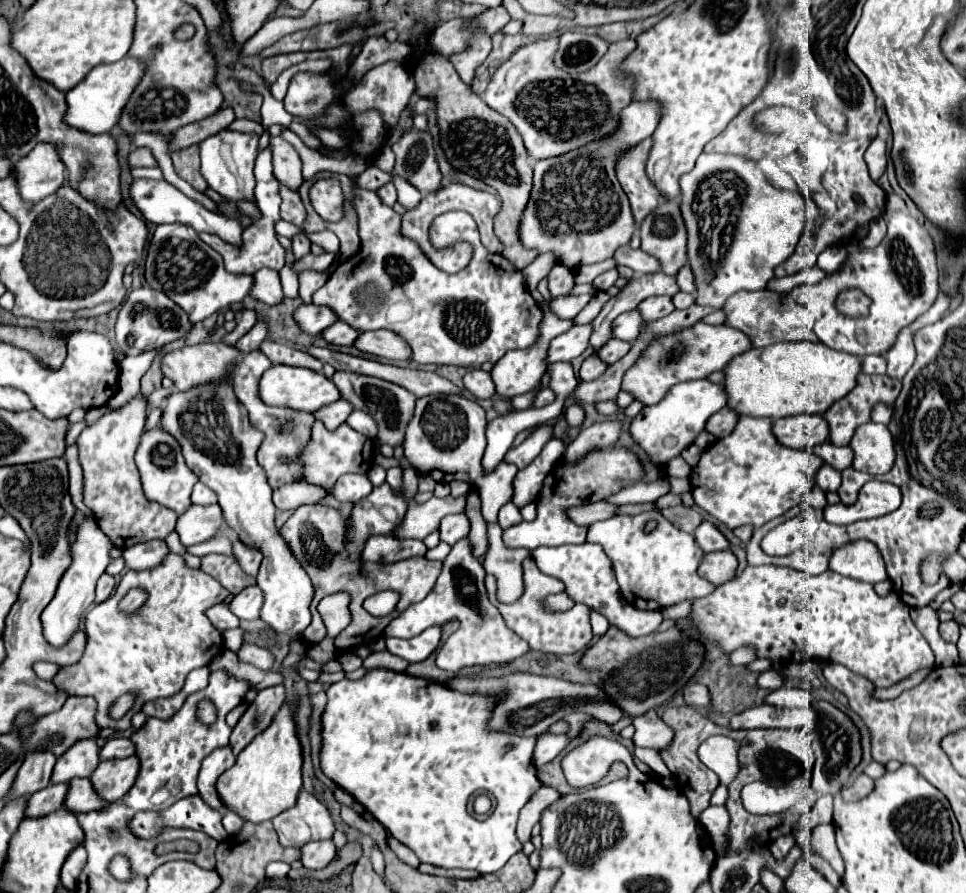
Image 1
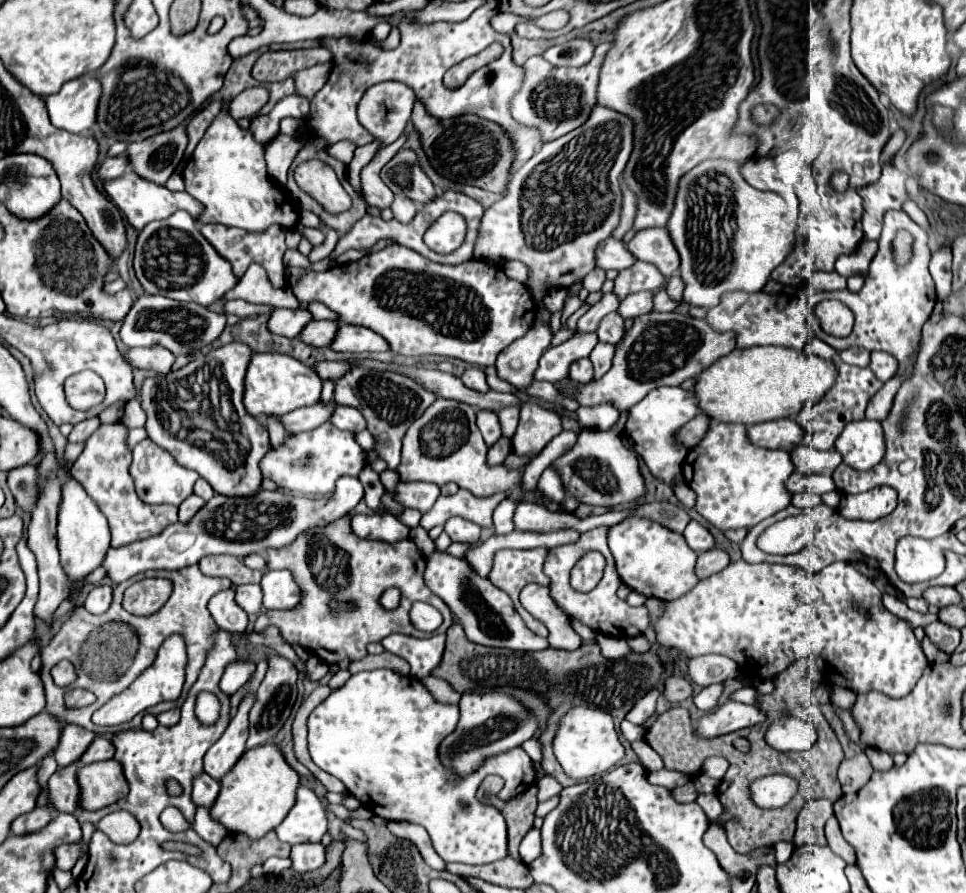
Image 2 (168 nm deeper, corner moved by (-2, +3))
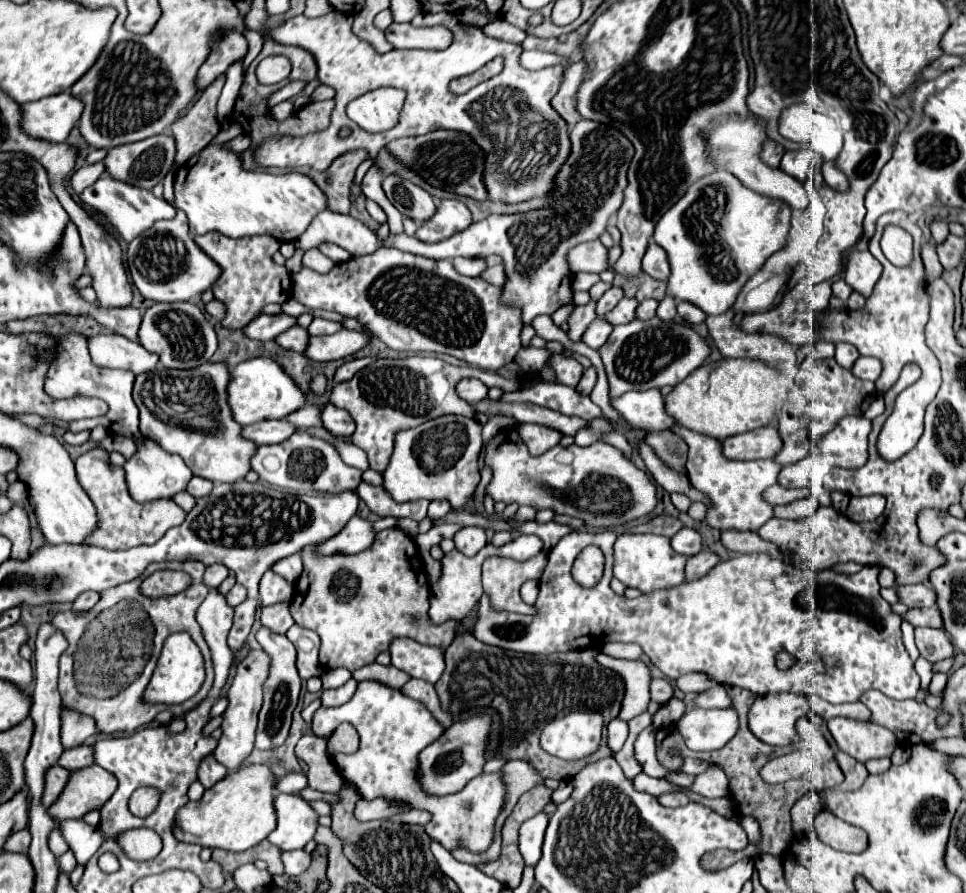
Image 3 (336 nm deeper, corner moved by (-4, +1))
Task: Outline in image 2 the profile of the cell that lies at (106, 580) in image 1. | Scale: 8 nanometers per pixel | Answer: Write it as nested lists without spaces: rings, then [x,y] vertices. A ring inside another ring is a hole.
[[[100,585],[100,587],[94,587],[94,589],[88,593],[88,597],[86,597],[86,601],[84,601],[84,607],[86,607],[90,613],[100,615],[100,613],[106,611],[106,607],[110,607],[110,599],[112,599],[112,587]]]

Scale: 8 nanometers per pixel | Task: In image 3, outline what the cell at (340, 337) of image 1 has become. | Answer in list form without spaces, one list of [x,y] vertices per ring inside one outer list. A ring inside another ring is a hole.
[[[294,325],[292,329],[288,329],[288,331],[282,333],[280,337],[276,337],[276,343],[282,345],[284,349],[304,353],[304,349],[308,347],[308,337],[310,337],[308,329],[300,327],[300,325]]]

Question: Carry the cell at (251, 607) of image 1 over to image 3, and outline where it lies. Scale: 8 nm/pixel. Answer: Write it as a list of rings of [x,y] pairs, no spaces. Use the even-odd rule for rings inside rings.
[[[236,583],[236,585],[230,589],[230,593],[226,595],[226,601],[228,601],[230,607],[236,607],[236,605],[240,605],[242,601],[246,601],[246,597],[248,597],[248,591],[244,589],[244,585]]]

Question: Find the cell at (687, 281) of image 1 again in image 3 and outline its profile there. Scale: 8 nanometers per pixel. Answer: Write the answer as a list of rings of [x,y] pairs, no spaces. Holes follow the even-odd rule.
[[[664,297],[662,301],[660,301],[660,305],[658,305],[658,317],[662,317],[662,319],[674,319],[676,317],[676,299],[674,297]]]

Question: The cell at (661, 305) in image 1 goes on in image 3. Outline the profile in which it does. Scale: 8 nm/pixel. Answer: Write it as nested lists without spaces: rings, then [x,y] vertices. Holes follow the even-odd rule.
[[[624,297],[608,315],[606,321],[612,325],[622,325],[628,323],[632,319],[636,319],[636,309],[638,309],[638,301],[634,297]]]

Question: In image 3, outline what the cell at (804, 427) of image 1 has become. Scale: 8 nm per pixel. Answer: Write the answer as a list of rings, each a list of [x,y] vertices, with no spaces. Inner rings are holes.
[[[760,427],[748,433],[732,435],[724,445],[724,455],[728,459],[766,459],[776,457],[780,451],[780,433],[776,427]]]

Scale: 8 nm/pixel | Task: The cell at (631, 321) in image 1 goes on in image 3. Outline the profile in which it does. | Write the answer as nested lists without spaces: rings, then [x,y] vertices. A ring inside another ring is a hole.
[[[594,319],[594,321],[588,325],[582,341],[584,341],[588,347],[592,347],[592,349],[600,349],[600,347],[608,341],[612,329],[614,329],[614,327],[608,325],[608,321],[604,321],[604,319]]]

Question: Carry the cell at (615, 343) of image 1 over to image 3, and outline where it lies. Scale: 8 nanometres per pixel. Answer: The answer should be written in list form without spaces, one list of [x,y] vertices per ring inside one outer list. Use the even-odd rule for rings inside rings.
[[[588,367],[584,371],[584,375],[582,375],[576,391],[582,393],[582,395],[590,395],[590,391],[594,389],[594,385],[596,385],[596,367]]]

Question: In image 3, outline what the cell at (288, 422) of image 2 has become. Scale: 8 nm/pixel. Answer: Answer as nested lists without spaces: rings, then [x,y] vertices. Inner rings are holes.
[[[268,419],[268,421],[260,421],[256,425],[244,427],[242,435],[246,439],[252,439],[258,445],[272,445],[272,443],[286,441],[296,431],[298,431],[296,425],[292,425],[286,419]]]

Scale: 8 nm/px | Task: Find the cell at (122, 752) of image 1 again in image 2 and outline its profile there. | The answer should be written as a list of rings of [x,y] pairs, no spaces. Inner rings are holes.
[[[96,737],[90,743],[90,747],[84,751],[84,755],[78,759],[78,765],[88,765],[88,763],[94,763],[94,761],[112,759],[112,753],[114,753],[112,741],[106,739],[106,737]]]

